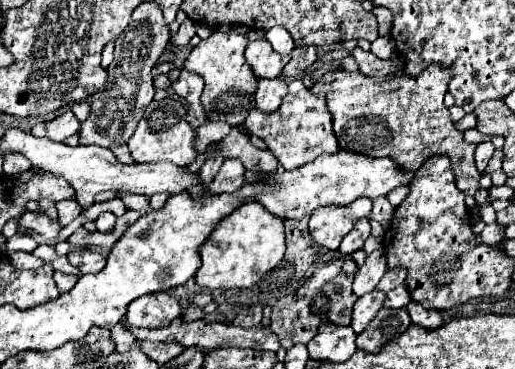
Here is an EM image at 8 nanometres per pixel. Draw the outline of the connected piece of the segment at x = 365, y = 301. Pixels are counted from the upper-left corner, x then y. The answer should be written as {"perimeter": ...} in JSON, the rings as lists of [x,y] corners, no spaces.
{"perimeter":[[[374,288],[372,292],[358,298],[358,302],[354,304],[354,314],[352,314],[352,328],[356,332],[362,332],[368,326],[368,322],[382,308],[384,298],[386,298],[386,294],[382,290],[378,290],[378,288]]]}

